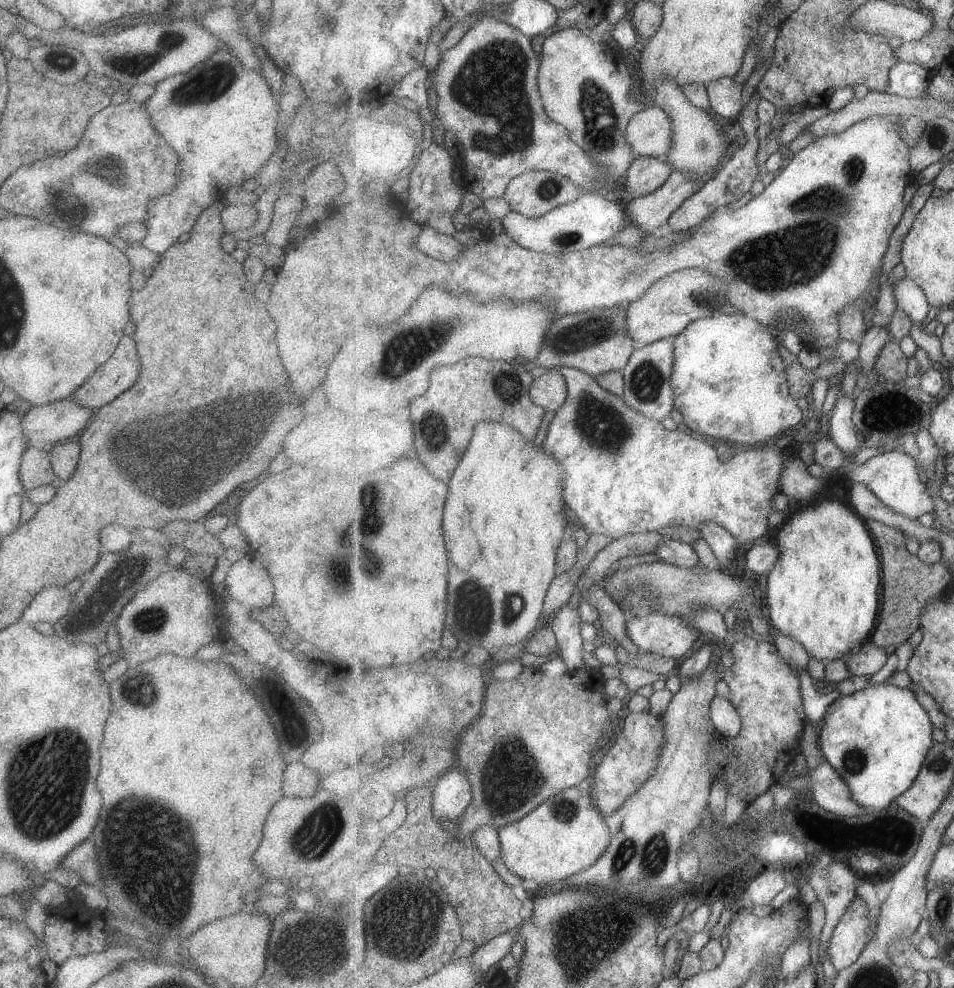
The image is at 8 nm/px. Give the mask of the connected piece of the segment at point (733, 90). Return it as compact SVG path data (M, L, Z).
M725 77L707 86L710 110L720 119L735 121L743 110L743 88L746 81Z

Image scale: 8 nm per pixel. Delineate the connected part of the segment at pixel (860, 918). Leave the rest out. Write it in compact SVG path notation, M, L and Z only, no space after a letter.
M856 896L835 927L829 955L837 972L855 964L868 945L872 925L869 911L867 902Z

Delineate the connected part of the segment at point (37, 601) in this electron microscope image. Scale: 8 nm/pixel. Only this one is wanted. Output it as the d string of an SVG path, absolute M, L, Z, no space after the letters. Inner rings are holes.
M63 587L41 589L24 608L21 620L31 627L42 622L52 625L67 612L71 597L72 594L65 592Z

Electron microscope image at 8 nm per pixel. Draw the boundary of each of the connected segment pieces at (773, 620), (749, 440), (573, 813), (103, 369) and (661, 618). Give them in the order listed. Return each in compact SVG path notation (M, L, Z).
M825 498L821 502L804 506L804 509L795 513L784 525L781 524L780 526L780 530L776 532L775 536L775 542L780 547L780 557L766 580L768 604L765 614L771 629L774 634L781 631L783 634L795 637L810 652L810 656L825 664L829 661L843 659L850 654L851 650L855 650L857 646L861 647L865 641L870 640L875 627L878 625L883 595L882 558L879 556L878 545L874 541L874 536L861 515L855 514L851 508L847 508L839 500L831 500L831 498Z
M719 313L709 318L697 319L674 337L673 342L674 406L682 413L685 425L696 434L714 443L725 441L735 447L757 448L780 438L783 432L803 420L803 410L790 393L787 365L782 357L779 336L773 328L759 322L755 317Z
M576 787L557 793L542 802L526 817L501 827L498 831L502 842L502 859L509 870L524 879L531 879L541 884L549 884L555 880L558 883L565 883L573 875L593 866L610 846L612 833L593 794L581 793Z
M122 335L111 356L72 392L71 398L95 412L100 406L126 391L140 373L137 370L139 364L135 346L131 337Z
M653 613L631 618L626 621L626 625L628 626L630 639L638 644L641 651L646 653L653 652L664 657L673 657L680 661L695 646L697 636L701 633L692 625L689 625L688 622L687 618L680 617L679 615L672 616Z

